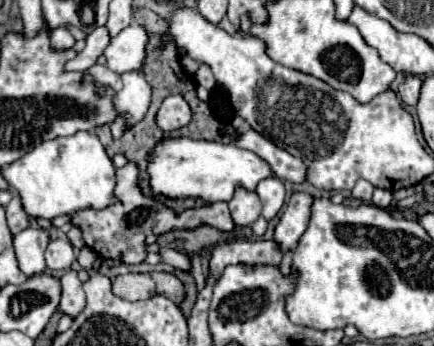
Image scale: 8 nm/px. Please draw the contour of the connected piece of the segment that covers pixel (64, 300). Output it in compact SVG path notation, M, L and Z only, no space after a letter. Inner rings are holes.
M67 270L61 276L61 304L59 304L61 312L75 318L83 310L85 294L83 294L81 282L85 282L87 278L89 278L87 270L79 270L79 278L77 278L75 270Z

